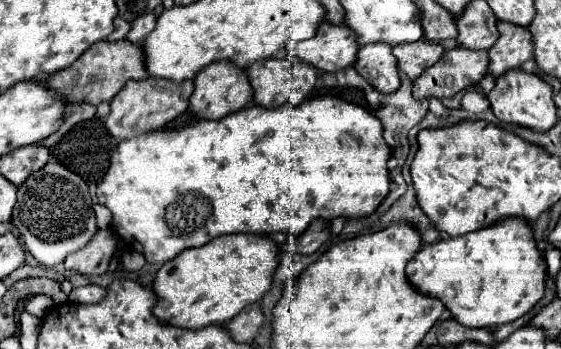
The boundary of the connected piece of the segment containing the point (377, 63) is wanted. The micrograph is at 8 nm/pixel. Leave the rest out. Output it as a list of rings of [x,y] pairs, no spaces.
[[[387,43],[363,45],[357,53],[357,73],[381,93],[393,93],[399,87],[397,63]]]

